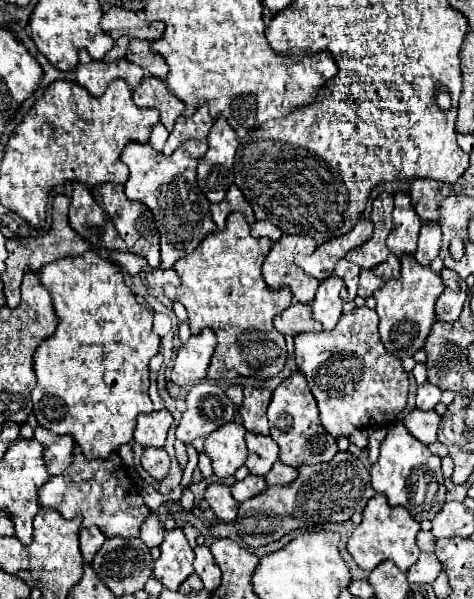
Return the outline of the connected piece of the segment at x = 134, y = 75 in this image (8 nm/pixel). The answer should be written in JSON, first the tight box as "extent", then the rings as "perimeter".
{"extent":[75,50,145,96],"perimeter":[[[79,50],[79,64],[75,73],[77,82],[93,96],[101,96],[107,90],[107,84],[115,78],[123,78],[131,88],[135,88],[145,76],[145,70],[127,58],[113,62],[93,60],[87,50]]]}

